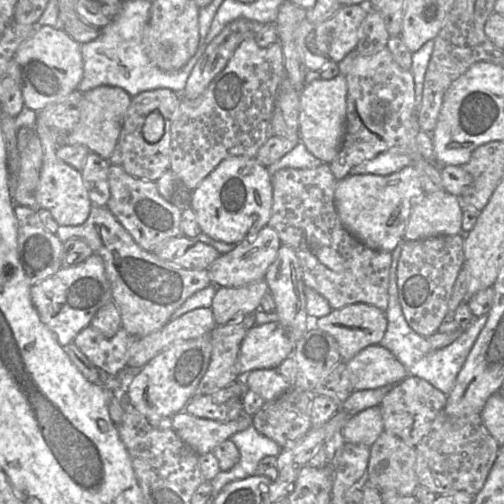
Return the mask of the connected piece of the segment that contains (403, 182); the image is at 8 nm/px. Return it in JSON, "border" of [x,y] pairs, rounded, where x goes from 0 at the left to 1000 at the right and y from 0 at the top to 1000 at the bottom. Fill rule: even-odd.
{"border":[[[817,325],[774,347],[708,345],[671,357],[663,407],[683,452],[732,492],[778,500],[802,474],[823,405],[843,387],[835,351]]]}

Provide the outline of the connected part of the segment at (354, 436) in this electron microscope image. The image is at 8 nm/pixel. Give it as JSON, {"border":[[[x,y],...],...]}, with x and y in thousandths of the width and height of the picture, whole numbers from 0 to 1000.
{"border":[[[752,806],[692,825],[677,849],[687,879],[726,885],[736,885],[760,857],[760,829]]]}

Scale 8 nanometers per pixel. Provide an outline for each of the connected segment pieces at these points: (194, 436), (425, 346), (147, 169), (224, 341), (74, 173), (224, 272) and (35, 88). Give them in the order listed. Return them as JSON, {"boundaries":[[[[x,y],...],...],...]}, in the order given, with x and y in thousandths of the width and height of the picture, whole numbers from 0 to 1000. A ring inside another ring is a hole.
{"boundaries":[[[[369,815],[341,827],[339,849],[393,903],[419,899],[464,861],[500,845],[500,827],[480,821],[458,837],[391,829]]],[[[778,516],[772,554],[772,599],[764,615],[768,653],[752,685],[772,694],[806,730],[813,746],[825,746],[849,756],[869,774],[891,782],[905,748],[919,728],[952,657],[962,645],[966,627],[942,629],[937,643],[915,659],[915,665],[895,683],[873,692],[857,692],[849,669],[823,659],[808,641],[790,593],[788,573],[788,524],[790,516]]],[[[331,175],[294,179],[262,192],[248,226],[242,258],[228,296],[214,315],[220,327],[242,333],[256,347],[292,359],[310,359],[337,335],[337,246],[349,232],[359,190]],[[302,222],[315,222],[327,238],[327,262],[310,284],[294,282],[284,270],[284,250]]],[[[502,623],[429,647],[417,661],[421,718],[397,756],[387,786],[427,780],[472,754],[468,718],[476,687],[492,657],[506,647]]],[[[73,234],[65,258],[69,268],[79,274],[87,298],[83,333],[79,339],[77,363],[73,373],[73,407],[79,413],[97,419],[117,448],[161,446],[173,437],[183,413],[183,403],[177,395],[173,375],[167,369],[159,339],[127,323],[113,312],[111,300],[117,292],[113,292],[105,280],[101,256],[103,254],[99,250],[93,250],[89,246],[83,234]]],[[[534,448],[522,450],[504,470],[468,484],[462,496],[438,504],[415,528],[413,540],[421,563],[431,569],[476,569],[524,554],[558,486],[550,460]]],[[[83,50],[34,99],[18,127],[14,149],[24,153],[42,177],[48,208],[79,222],[99,206],[113,204],[155,175],[167,149],[167,123],[161,105],[161,87],[119,56]]]]}

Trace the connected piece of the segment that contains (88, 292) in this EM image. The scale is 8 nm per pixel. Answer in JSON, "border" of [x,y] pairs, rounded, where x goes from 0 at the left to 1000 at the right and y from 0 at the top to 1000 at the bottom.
{"border":[[[190,504],[153,524],[123,530],[103,548],[65,565],[60,583],[79,635],[105,659],[123,688],[145,679],[163,653],[179,647],[188,621],[224,597],[204,514]]]}

